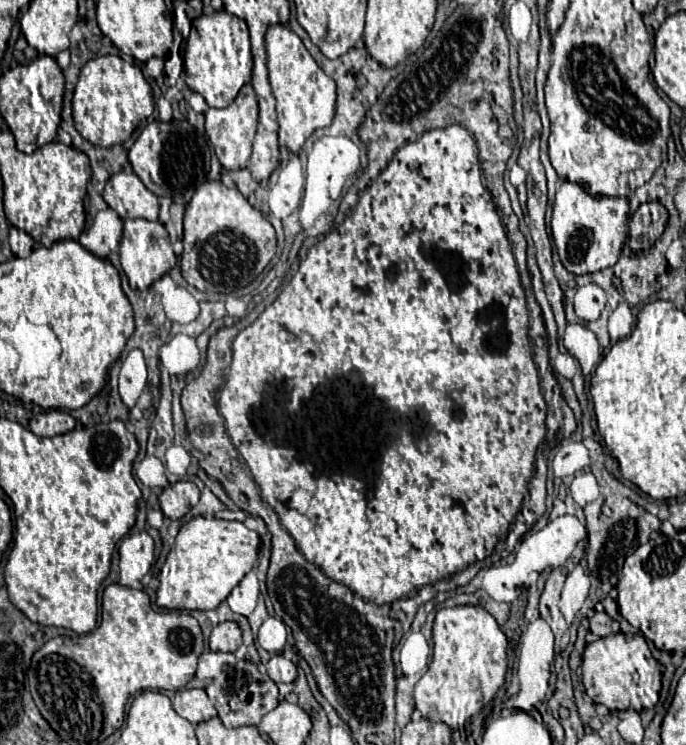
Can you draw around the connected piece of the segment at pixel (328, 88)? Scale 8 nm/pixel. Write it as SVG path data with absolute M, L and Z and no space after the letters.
M269 25L265 33L267 69L279 113L279 145L299 153L317 127L327 127L335 115L335 81L323 73L305 49L303 41L287 25Z

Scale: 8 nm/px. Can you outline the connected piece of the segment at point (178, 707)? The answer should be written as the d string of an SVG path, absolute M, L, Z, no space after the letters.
M205 689L177 691L173 697L173 709L193 725L217 715L217 709L215 709L213 701L207 697Z

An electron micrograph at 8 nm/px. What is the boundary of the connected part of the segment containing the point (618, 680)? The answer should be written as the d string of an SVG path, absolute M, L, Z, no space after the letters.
M615 633L587 643L583 653L583 687L593 703L601 703L611 711L633 707L635 711L655 707L661 689L661 665L651 655L643 635Z

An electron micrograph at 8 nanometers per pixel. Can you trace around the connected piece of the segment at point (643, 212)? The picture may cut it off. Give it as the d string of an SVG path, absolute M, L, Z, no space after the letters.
M645 203L641 205L629 219L629 247L633 251L637 249L649 249L657 241L657 237L663 233L667 221L667 211L661 203Z

